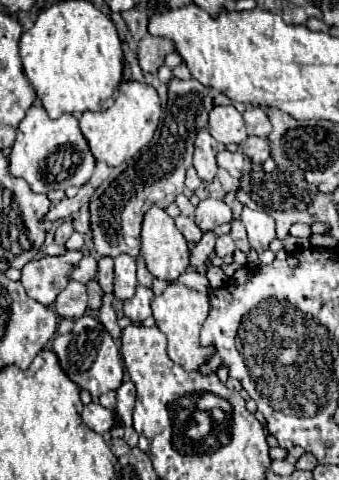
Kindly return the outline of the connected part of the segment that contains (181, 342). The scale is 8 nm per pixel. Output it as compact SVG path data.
M178 282L170 284L160 296L152 300L152 316L156 320L156 326L168 338L168 356L188 372L196 370L206 358L206 350L200 346L198 336L200 336L200 328L206 320L208 310L210 310L210 304L206 294Z

